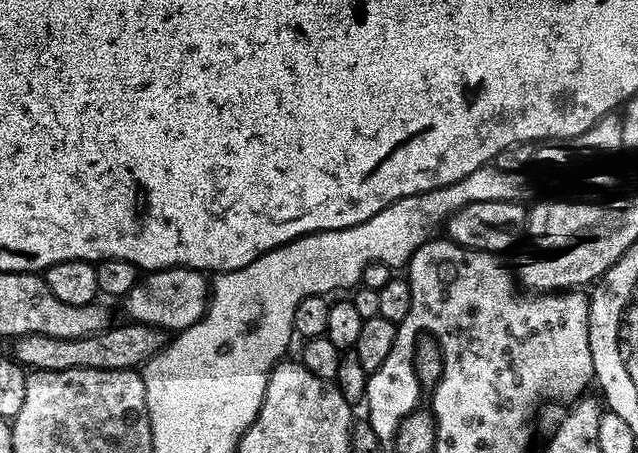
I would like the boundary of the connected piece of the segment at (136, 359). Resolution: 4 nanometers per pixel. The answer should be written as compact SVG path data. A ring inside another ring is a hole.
M125 324L119 330L104 328L98 334L64 340L43 334L27 334L17 343L16 358L23 367L60 372L68 368L97 370L133 370L150 361L164 345L163 331L141 324Z

